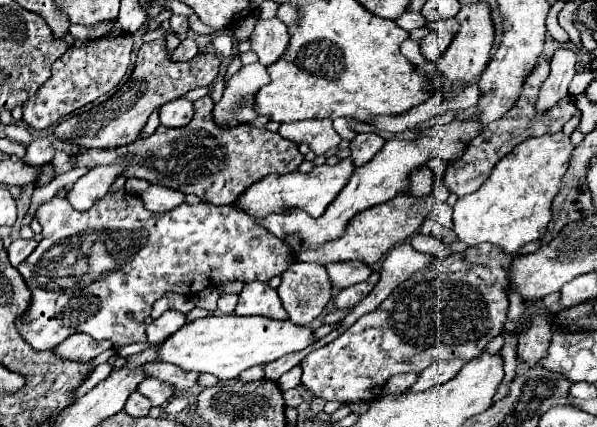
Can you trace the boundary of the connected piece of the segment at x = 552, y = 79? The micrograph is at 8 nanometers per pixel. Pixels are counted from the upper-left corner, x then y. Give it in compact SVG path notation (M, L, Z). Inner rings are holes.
M558 49L554 59L550 61L550 75L548 81L542 85L540 89L540 97L536 101L536 109L538 111L548 111L554 105L558 105L558 101L562 97L568 95L568 83L572 81L574 73L576 73L576 63L578 63L578 55L574 49Z

